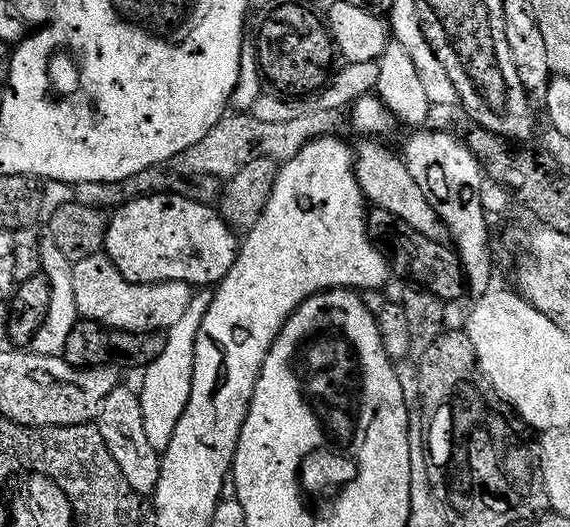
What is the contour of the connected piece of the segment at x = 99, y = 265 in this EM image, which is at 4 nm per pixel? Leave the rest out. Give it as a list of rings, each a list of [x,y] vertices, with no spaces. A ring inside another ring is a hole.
[[[100,253],[89,256],[73,266],[73,287],[78,314],[88,321],[95,321],[101,327],[114,332],[137,333],[146,335],[152,331],[168,331],[174,326],[184,324],[192,303],[194,288],[183,281],[165,281],[157,285],[129,283],[111,258]]]

